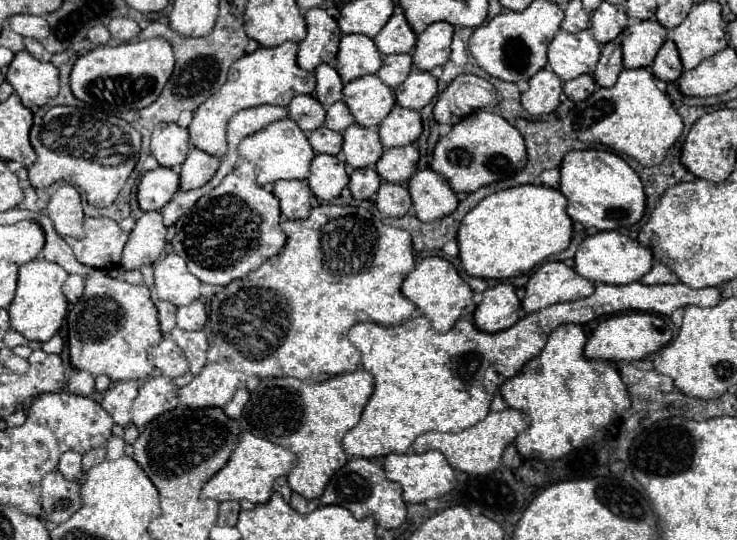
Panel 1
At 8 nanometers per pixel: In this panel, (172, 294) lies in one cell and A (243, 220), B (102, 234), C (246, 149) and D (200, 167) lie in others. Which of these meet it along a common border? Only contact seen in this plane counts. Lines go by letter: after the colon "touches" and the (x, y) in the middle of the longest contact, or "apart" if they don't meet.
A: touches (186, 265)
B: apart
C: apart
D: apart

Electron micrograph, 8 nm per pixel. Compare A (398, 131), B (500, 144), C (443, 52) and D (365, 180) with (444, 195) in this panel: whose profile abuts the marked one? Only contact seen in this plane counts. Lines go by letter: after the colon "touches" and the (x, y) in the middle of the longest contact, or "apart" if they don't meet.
A: apart
B: touches (445, 179)
C: apart
D: apart

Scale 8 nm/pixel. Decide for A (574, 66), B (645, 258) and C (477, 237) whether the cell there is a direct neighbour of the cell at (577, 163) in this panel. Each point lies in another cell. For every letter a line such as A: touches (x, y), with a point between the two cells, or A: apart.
A: apart
B: touches (606, 229)
C: touches (567, 205)

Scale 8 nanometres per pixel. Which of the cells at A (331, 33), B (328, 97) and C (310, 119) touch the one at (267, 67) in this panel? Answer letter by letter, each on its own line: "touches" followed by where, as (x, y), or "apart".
A: touches (298, 63)
B: touches (316, 81)
C: touches (301, 93)

